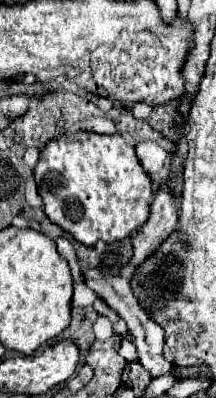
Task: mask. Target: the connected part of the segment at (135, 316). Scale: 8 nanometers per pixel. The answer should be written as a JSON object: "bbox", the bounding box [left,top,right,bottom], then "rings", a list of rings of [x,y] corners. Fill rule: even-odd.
{"bbox":[82,263,170,378],"rings":[[[127,263],[123,266],[118,276],[112,276],[110,280],[106,276],[102,276],[98,270],[94,268],[84,268],[82,276],[84,276],[84,284],[88,288],[92,288],[100,298],[106,300],[106,304],[116,310],[128,324],[128,332],[132,334],[132,342],[138,348],[138,362],[152,374],[152,378],[158,378],[162,374],[166,374],[170,370],[170,362],[166,362],[166,358],[162,356],[162,346],[164,346],[164,334],[162,328],[146,314],[146,310],[140,306],[140,302],[136,300],[136,296],[130,290],[130,280],[136,271],[136,267]]]}

